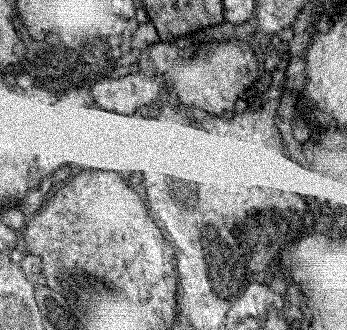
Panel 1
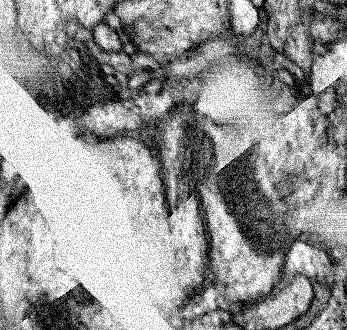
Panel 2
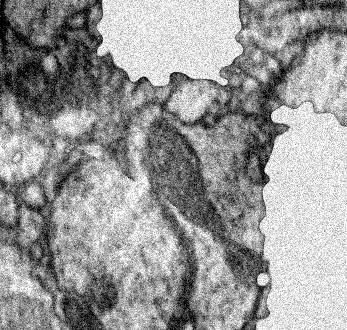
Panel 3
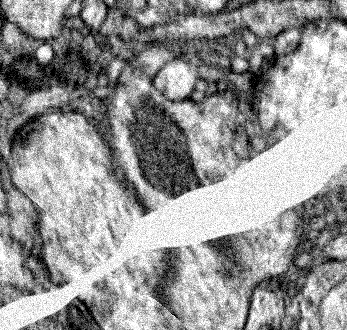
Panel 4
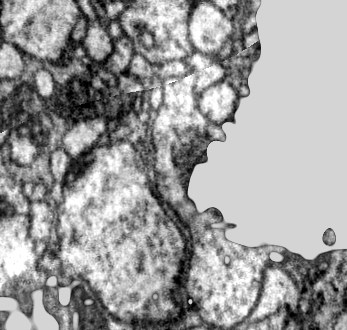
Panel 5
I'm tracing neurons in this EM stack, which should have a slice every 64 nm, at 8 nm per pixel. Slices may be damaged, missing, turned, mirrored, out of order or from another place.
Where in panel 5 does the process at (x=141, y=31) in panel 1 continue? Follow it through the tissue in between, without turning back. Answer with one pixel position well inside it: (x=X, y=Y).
(x=141, y=67)

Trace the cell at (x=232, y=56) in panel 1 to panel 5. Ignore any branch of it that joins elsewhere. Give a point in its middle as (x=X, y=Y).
(x=217, y=104)

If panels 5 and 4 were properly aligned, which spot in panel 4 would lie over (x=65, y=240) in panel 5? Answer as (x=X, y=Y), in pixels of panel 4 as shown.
(x=51, y=244)

